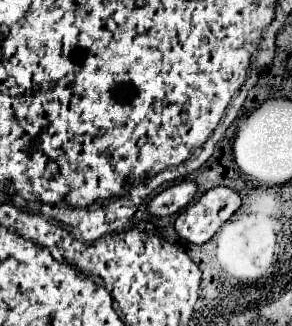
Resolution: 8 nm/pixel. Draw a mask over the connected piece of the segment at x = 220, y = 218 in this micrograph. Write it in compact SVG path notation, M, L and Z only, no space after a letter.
M216 186L204 192L198 202L186 206L178 214L174 228L180 238L192 244L206 244L238 208L240 196L232 188Z

